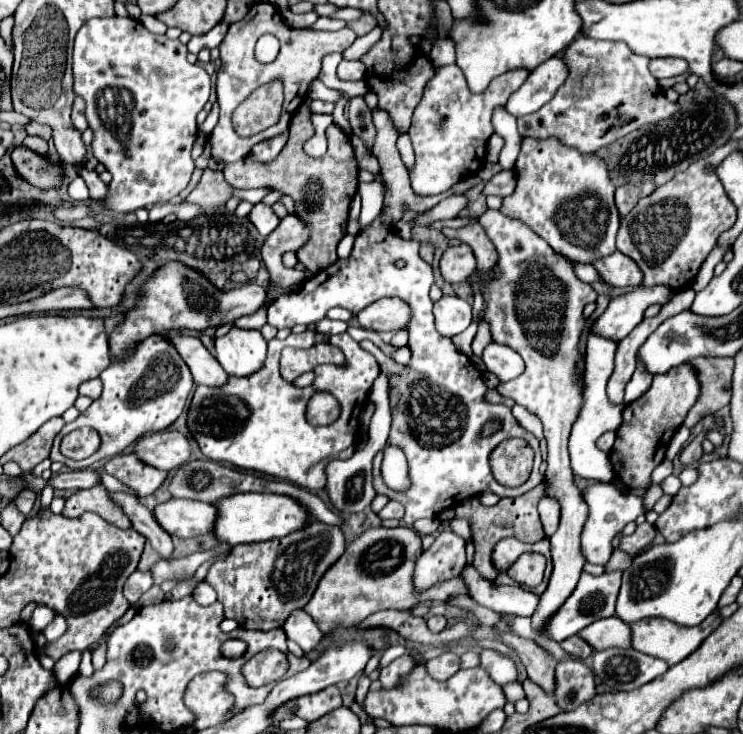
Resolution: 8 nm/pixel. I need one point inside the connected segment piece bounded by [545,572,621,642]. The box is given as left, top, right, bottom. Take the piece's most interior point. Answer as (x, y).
(594, 598)

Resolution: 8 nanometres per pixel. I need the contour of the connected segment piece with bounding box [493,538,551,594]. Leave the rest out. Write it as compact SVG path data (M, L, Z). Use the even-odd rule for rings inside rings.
M503 538L495 550L493 550L493 564L497 566L497 570L507 570L523 552L539 552L547 558L547 574L545 574L545 580L541 582L541 586L533 588L533 592L537 594L543 594L545 588L547 588L547 582L549 582L549 574L551 574L551 554L549 554L549 540L541 540L541 542L535 542L535 544L523 544L515 538ZM501 564L507 564L507 566L501 566Z

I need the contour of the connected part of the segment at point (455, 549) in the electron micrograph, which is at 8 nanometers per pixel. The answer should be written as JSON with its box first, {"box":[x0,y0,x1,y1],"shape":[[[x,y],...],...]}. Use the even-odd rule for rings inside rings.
{"box":[413,530,465,592],"shape":[[[443,530],[433,546],[425,550],[413,572],[415,592],[425,592],[431,586],[457,578],[465,568],[465,540],[453,534],[451,530]]]}

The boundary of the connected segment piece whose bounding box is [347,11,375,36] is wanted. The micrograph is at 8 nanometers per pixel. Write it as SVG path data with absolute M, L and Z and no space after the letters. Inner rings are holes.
M367 11L363 12L363 16L359 18L359 20L353 20L353 22L349 22L347 24L357 36L363 36L363 34L367 34L371 28L375 27L375 20L373 20L373 16Z

